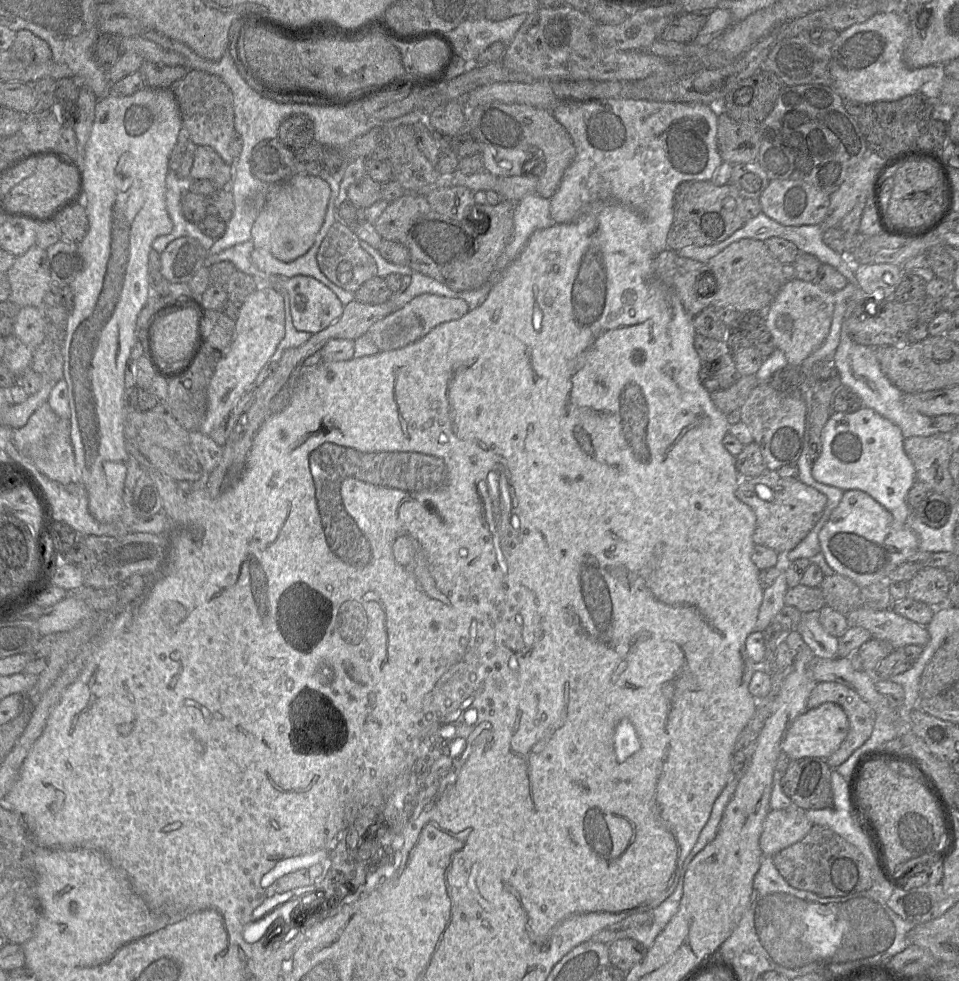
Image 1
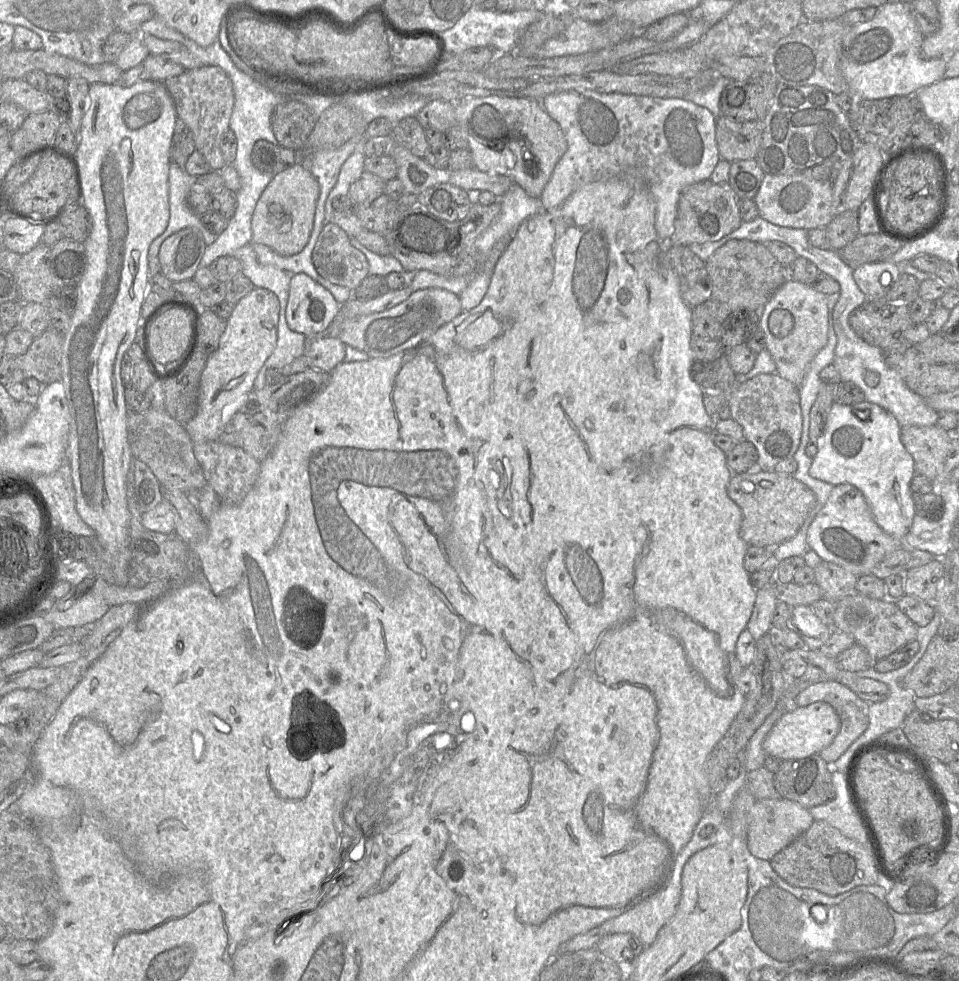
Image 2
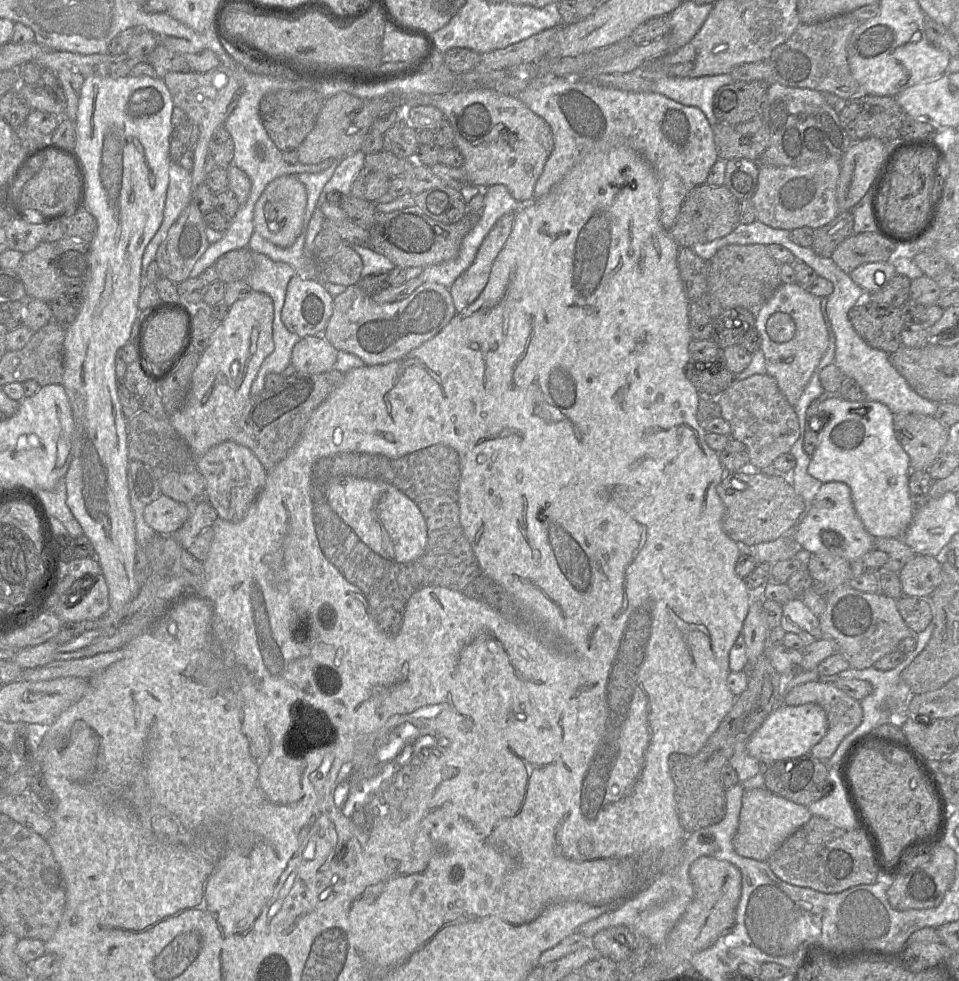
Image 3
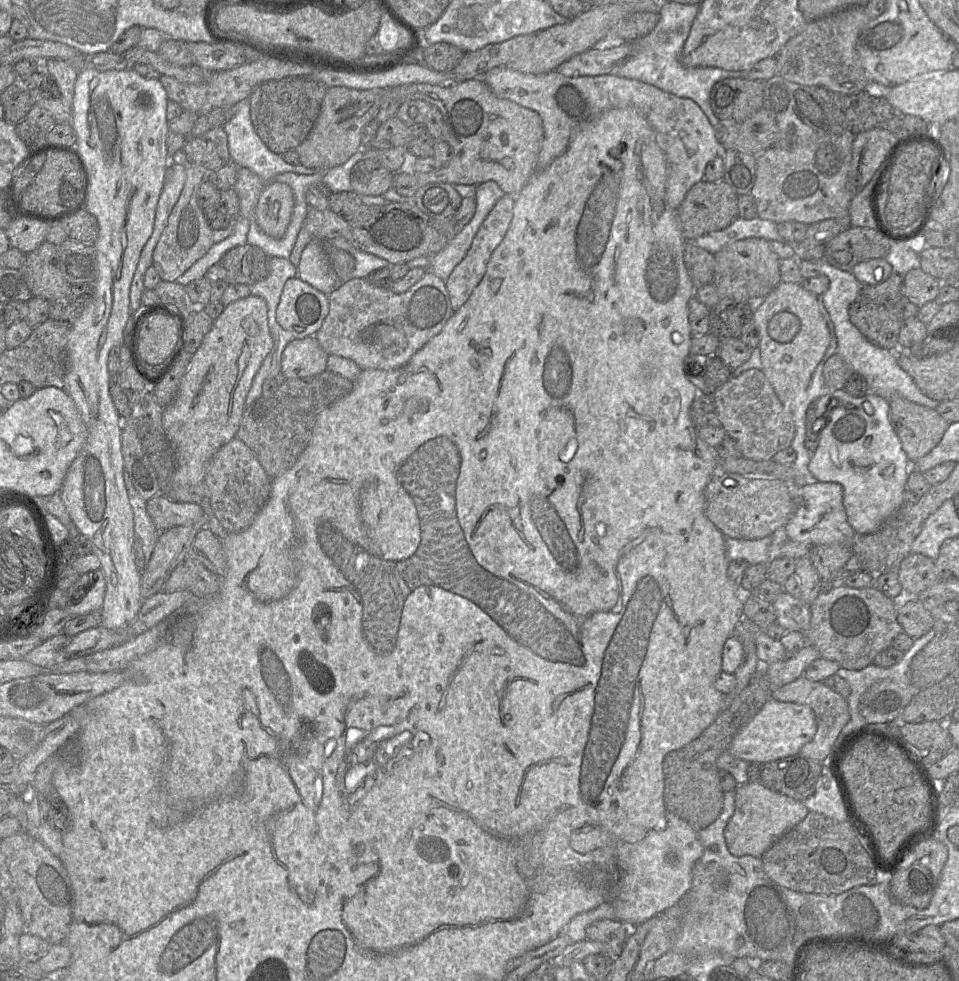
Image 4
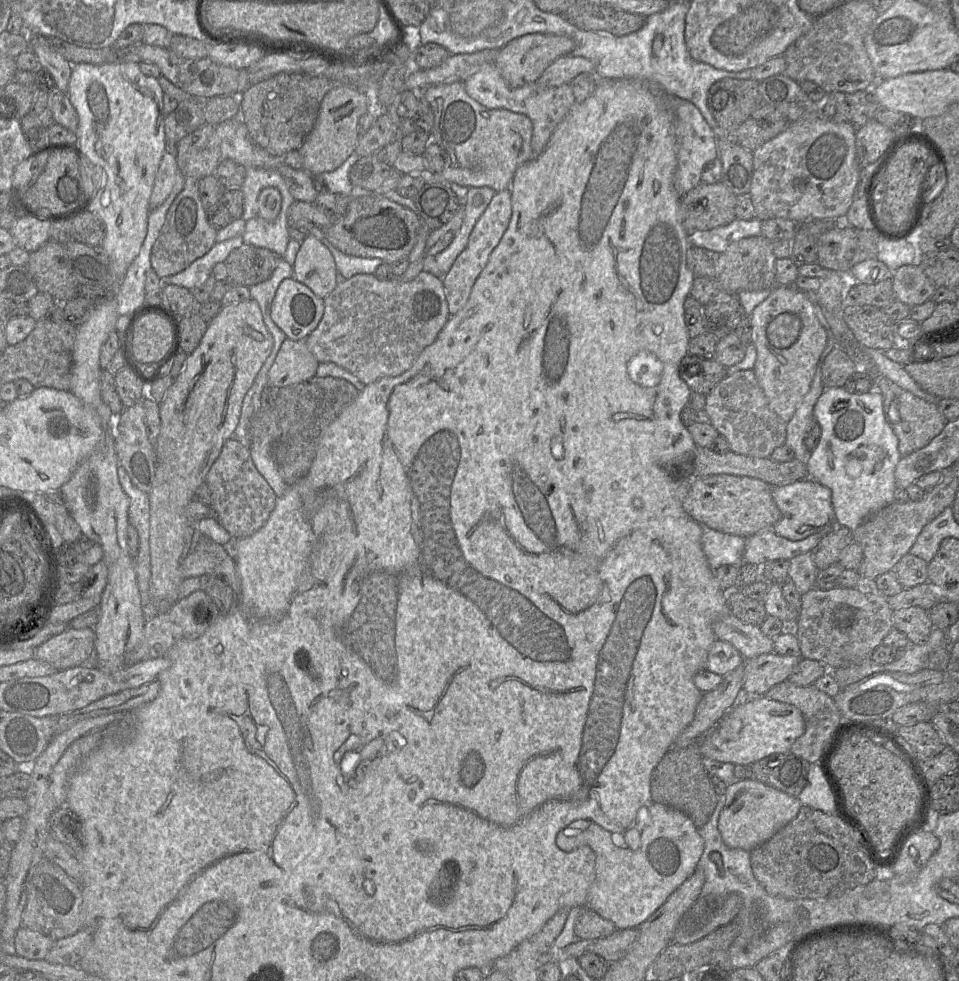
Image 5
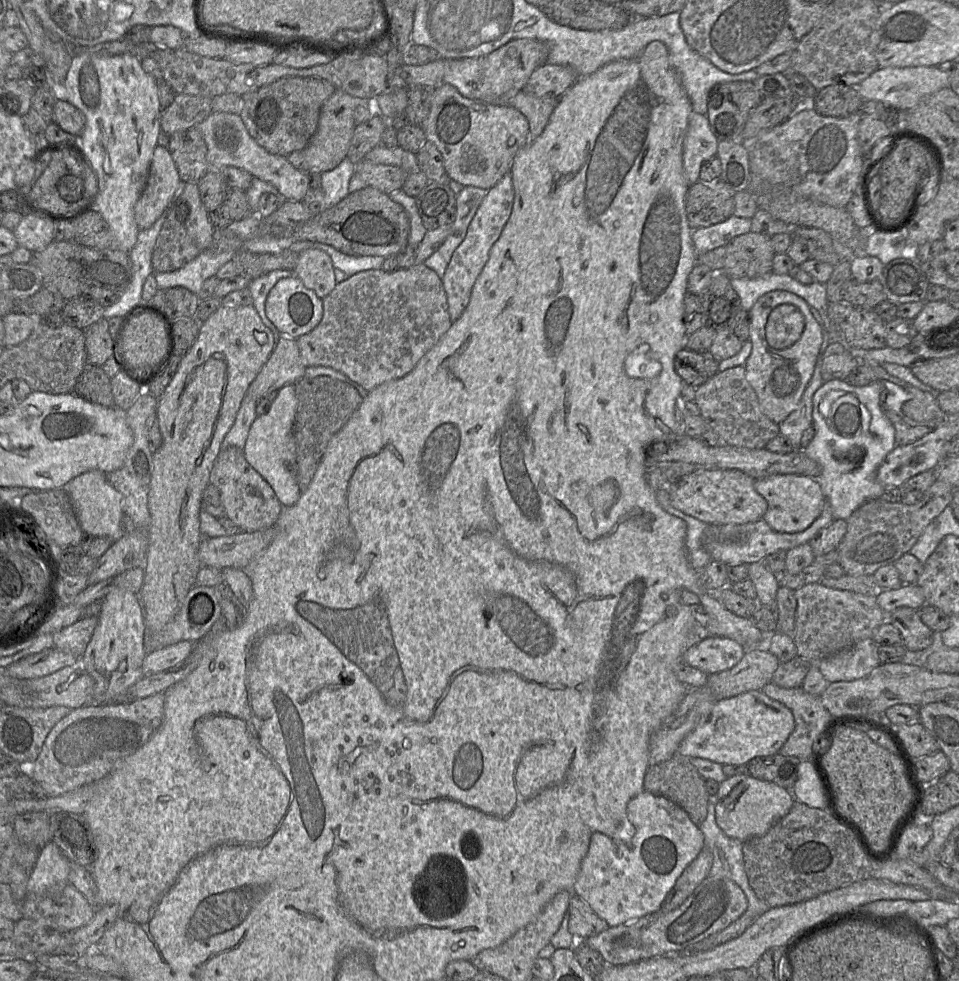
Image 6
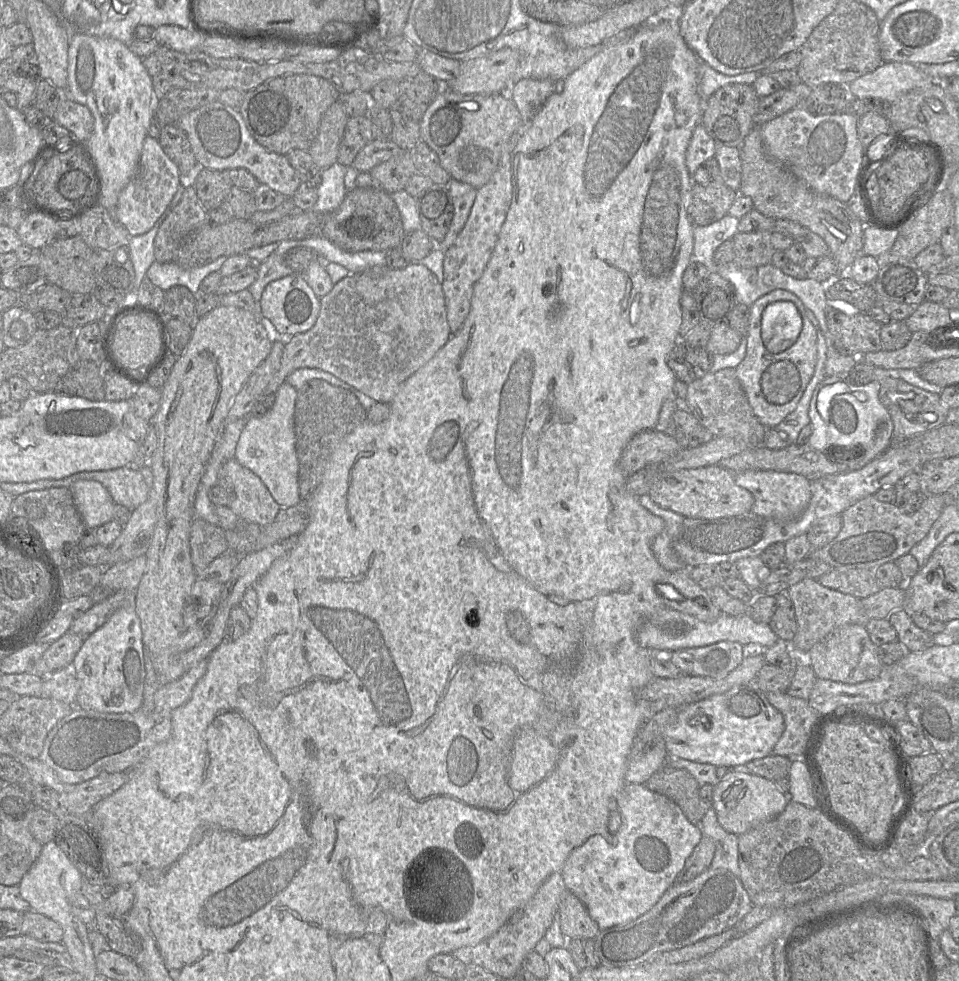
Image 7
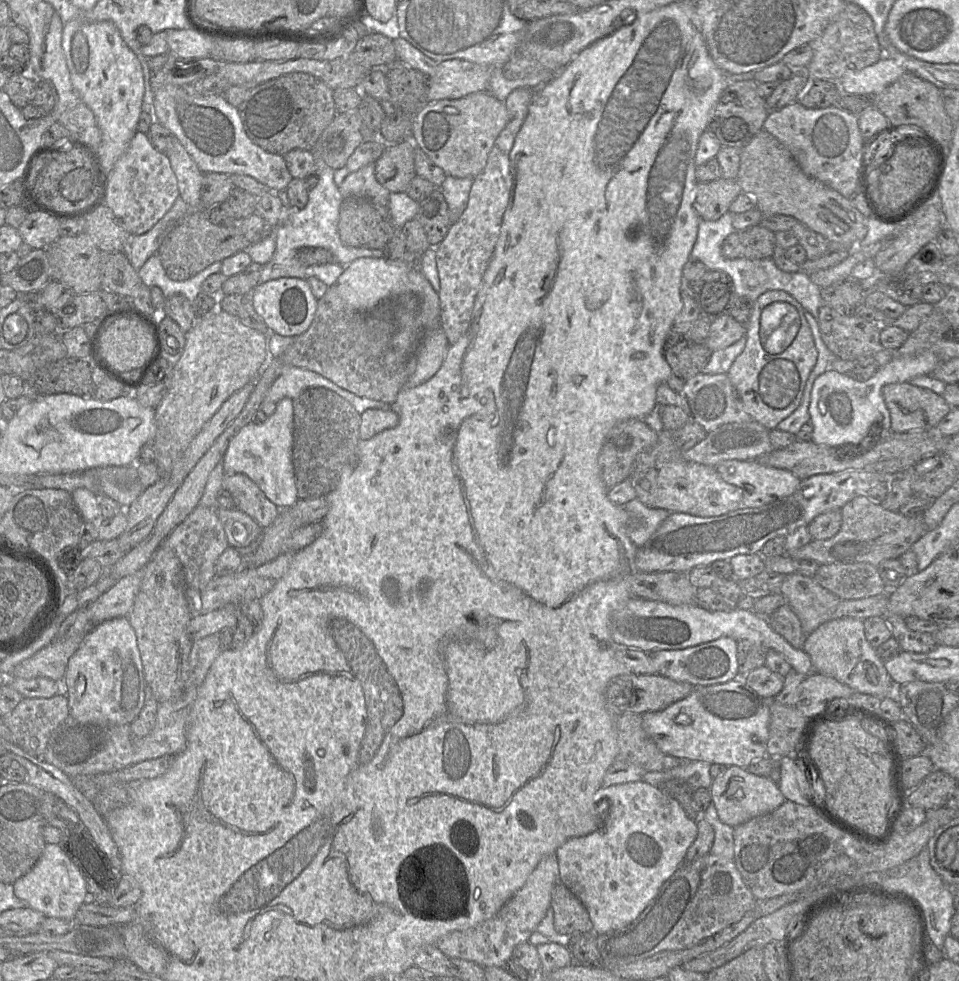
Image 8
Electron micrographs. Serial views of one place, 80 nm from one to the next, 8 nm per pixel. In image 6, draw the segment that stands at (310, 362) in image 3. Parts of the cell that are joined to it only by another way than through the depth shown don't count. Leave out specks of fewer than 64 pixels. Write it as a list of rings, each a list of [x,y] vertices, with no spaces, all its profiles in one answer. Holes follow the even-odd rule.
[[[281,335],[246,395],[258,401],[268,393],[304,378],[305,370],[296,339]]]

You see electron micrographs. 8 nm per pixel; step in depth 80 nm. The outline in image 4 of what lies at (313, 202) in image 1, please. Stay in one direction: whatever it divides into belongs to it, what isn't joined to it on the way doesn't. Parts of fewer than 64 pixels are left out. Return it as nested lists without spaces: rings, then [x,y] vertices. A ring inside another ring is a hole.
[[[267,182],[258,199],[254,221],[265,234],[280,239],[290,223],[293,208],[291,187],[281,182]]]

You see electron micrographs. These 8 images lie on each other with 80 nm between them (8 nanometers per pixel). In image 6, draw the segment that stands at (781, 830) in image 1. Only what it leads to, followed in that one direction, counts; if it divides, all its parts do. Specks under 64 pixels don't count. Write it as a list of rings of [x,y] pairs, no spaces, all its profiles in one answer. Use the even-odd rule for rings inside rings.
[[[735,775],[719,784],[715,807],[716,823],[728,837],[744,843],[765,835],[790,812],[794,803],[787,790],[774,783],[750,775]]]

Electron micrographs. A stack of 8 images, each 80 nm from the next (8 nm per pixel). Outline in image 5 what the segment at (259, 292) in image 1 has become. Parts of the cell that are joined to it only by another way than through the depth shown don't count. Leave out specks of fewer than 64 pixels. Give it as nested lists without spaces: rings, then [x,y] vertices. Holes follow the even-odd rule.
[[[255,300],[222,306],[219,313],[208,322],[198,347],[188,355],[178,379],[159,403],[161,429],[155,446],[156,474],[149,493],[151,577],[148,618],[168,611],[178,601],[178,588],[183,581],[182,565],[201,536],[197,531],[197,522],[187,516],[187,508],[196,489],[206,482],[208,472],[225,442],[233,437],[240,420],[244,397],[268,358],[273,344],[273,336],[267,329]]]

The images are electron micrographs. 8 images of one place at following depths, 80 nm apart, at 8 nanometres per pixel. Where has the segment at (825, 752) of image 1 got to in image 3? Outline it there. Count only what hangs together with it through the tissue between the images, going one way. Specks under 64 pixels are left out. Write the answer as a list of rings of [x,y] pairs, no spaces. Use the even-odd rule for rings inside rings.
[[[781,703],[746,742],[749,754],[760,762],[776,762],[810,754],[811,749],[825,736],[828,721],[825,710],[815,704],[790,706]]]

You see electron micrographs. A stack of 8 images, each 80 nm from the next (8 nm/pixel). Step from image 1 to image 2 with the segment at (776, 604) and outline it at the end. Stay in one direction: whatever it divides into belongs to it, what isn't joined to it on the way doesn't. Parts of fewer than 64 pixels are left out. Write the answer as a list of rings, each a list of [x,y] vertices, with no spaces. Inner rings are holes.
[[[774,583],[757,591],[753,611],[746,626],[746,630],[756,641],[769,632],[777,601]]]

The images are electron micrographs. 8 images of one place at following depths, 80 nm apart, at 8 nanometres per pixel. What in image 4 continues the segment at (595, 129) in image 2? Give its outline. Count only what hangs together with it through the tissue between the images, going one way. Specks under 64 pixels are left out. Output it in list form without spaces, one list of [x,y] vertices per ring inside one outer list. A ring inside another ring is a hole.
[[[495,67],[485,73],[482,81],[498,98],[515,102],[540,116],[544,136],[537,158],[537,170],[544,170],[564,154],[575,132],[589,126],[603,112],[615,108],[634,108],[654,130],[656,141],[667,161],[665,199],[674,210],[679,208],[687,192],[703,179],[707,164],[723,152],[713,126],[693,100],[637,80],[613,74],[569,78],[555,70],[533,75],[508,67]]]

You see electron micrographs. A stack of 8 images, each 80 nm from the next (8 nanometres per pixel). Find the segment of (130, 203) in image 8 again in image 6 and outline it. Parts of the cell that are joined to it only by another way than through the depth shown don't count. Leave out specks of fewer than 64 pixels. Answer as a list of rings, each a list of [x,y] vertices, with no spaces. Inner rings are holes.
[[[157,145],[153,152],[146,186],[134,206],[139,230],[150,228],[171,204],[180,176],[168,150]]]

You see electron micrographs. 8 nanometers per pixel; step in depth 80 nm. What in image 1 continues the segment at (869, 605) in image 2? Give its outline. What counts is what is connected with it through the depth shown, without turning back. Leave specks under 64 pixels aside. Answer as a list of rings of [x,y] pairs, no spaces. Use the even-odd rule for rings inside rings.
[[[861,606],[846,615],[846,620],[849,627],[865,628],[871,633],[872,638],[887,642],[894,650],[903,649],[908,645],[925,646],[930,640],[929,632],[925,626],[900,616],[893,609],[874,610]]]

